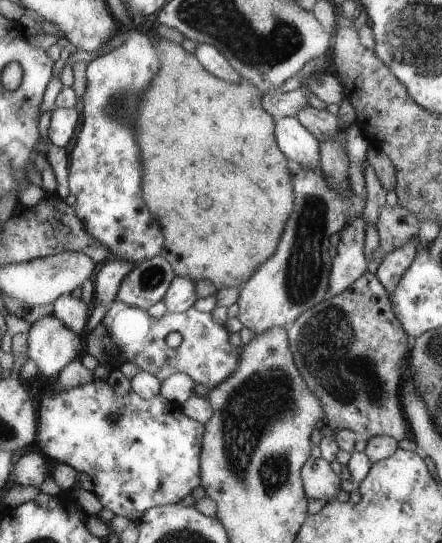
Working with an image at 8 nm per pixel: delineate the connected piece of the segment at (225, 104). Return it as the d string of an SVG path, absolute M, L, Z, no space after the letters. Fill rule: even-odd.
M162 38L157 44L157 52L160 54L160 60L163 62L163 70L159 70L159 78L151 82L151 90L143 94L143 106L139 106L139 146L143 146L143 162L147 162L147 178L142 178L142 194L147 194L147 202L151 202L151 210L155 210L155 218L159 218L159 224L165 238L165 248L159 254L172 268L174 274L179 277L189 276L195 281L206 279L210 281L217 290L226 287L235 287L240 290L251 278L255 272L257 264L271 254L275 254L275 248L278 248L279 234L283 234L286 223L291 214L293 214L293 182L289 178L287 170L287 158L283 155L281 148L277 148L278 142L275 142L277 136L273 136L273 118L262 106L262 93L254 86L244 81L244 83L229 84L223 82L215 76L211 76L199 60L185 52L182 44L177 44Z

